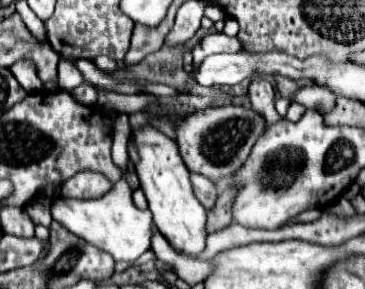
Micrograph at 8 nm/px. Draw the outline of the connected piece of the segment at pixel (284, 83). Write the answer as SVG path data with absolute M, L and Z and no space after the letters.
M275 78L277 80L277 88L281 92L281 96L289 98L289 94L293 94L293 90L297 90L297 86L303 86L303 84L309 84L309 82L289 82L287 78Z

